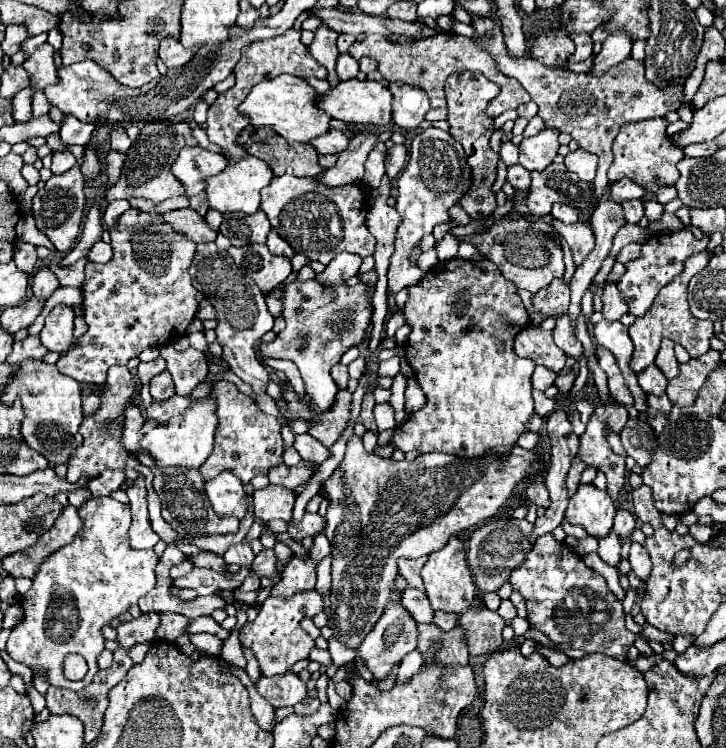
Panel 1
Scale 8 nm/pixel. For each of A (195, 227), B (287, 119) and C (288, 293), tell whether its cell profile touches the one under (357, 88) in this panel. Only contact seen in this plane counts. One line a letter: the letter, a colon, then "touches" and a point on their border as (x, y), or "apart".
A: apart
B: touches (321, 108)
C: apart

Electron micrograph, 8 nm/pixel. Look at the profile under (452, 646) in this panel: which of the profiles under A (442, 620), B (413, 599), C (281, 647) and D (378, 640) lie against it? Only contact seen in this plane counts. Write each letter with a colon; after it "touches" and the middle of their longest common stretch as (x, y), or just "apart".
A: touches (442, 628)
B: touches (424, 623)
C: apart
D: touches (417, 635)

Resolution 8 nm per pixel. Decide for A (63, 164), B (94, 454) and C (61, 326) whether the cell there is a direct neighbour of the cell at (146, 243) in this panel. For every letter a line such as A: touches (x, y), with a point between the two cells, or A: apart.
A: apart
B: touches (109, 369)
C: touches (69, 347)

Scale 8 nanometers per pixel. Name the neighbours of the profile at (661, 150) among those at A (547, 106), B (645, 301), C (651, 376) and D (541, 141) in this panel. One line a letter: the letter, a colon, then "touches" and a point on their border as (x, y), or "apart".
A: touches (617, 135)
B: apart
C: apart
D: apart

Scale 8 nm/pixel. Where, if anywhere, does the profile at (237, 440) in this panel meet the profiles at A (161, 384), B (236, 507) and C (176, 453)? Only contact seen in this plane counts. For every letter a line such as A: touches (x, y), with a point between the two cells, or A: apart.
A: apart
B: touches (231, 472)
C: touches (215, 429)

